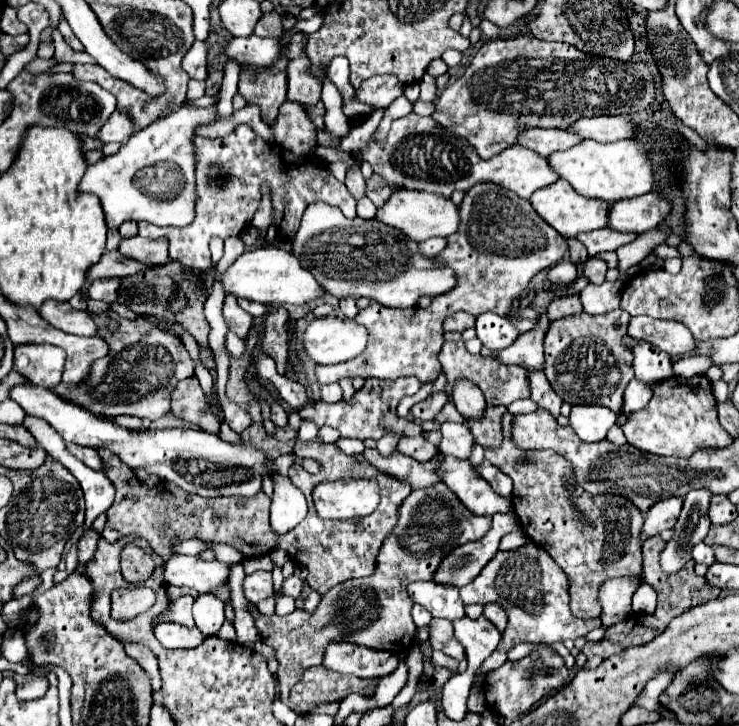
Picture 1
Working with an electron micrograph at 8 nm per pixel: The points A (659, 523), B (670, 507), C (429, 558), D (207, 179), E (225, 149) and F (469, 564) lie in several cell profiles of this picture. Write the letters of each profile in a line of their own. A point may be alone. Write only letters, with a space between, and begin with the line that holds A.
A B
C
D E
F

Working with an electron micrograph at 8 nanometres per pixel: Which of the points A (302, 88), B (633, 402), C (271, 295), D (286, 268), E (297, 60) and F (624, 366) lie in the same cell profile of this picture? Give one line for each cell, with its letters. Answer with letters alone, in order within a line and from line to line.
A E
B
C D
F

